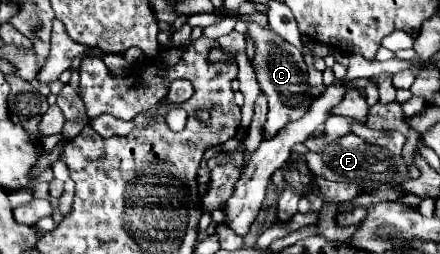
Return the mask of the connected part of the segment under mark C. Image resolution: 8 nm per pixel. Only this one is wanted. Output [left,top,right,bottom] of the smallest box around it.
[246,22,312,140]

